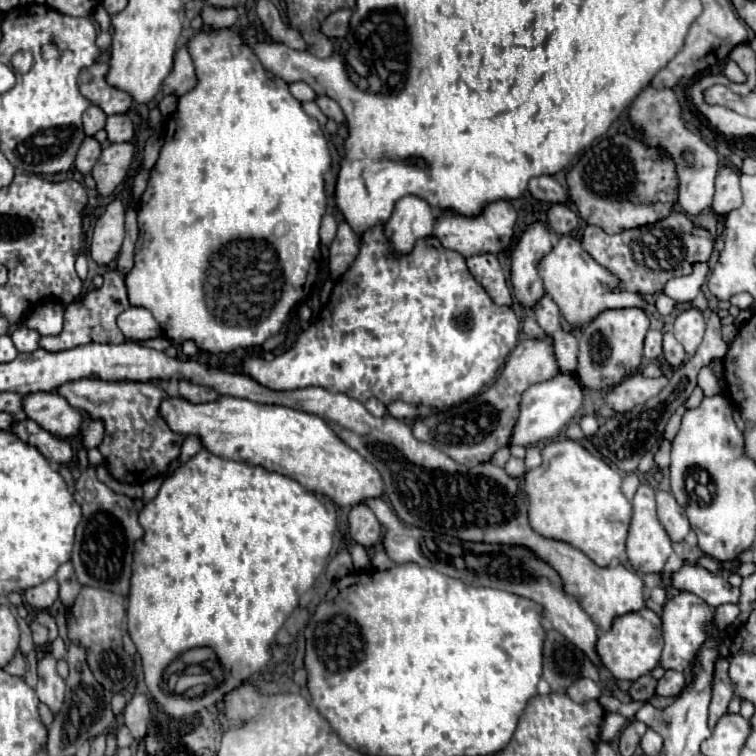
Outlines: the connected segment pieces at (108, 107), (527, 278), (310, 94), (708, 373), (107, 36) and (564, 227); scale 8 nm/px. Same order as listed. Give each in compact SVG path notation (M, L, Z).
M93 64L87 68L87 72L93 76L89 84L79 84L81 94L95 106L99 106L107 116L113 114L125 114L131 106L131 96L127 92L121 92L105 82L107 64Z
M541 222L531 224L517 242L517 248L511 256L511 282L515 298L525 308L533 310L545 294L537 266L541 258L547 256L549 252L551 252L551 234Z
M293 82L289 84L291 94L295 94L295 98L299 98L299 102L309 102L315 98L315 92L311 86L307 86L305 82Z
M705 366L701 372L699 372L699 388L705 392L705 396L715 396L721 392L721 386L719 386L719 380L715 376L715 372Z
M100 32L97 35L96 44L101 48L101 54L97 62L107 61L109 59L108 49L112 44L112 36L109 32Z
M555 204L547 212L547 222L555 234L565 236L571 234L571 230L577 226L577 214L567 204Z

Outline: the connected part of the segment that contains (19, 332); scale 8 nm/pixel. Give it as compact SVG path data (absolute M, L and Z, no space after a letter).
M19 326L19 328L15 328L13 330L13 334L11 334L11 340L13 340L13 344L15 344L15 348L19 350L19 352L33 352L33 350L37 350L39 348L39 332L35 332L35 330L31 330L31 328L27 328L27 326Z

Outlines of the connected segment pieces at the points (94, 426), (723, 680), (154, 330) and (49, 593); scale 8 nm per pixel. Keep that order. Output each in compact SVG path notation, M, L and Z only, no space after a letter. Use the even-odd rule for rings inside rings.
M101 418L89 420L89 422L83 426L81 436L83 436L83 446L85 446L85 448L97 448L97 446L101 444L103 434L105 434L103 426L105 426L105 424L103 424Z
M719 658L717 666L715 666L715 682L713 682L713 700L711 700L711 706L709 706L709 726L715 728L717 720L727 712L727 706L733 698L733 692L735 692L735 686L729 678L729 662L727 658Z
M137 306L123 310L117 318L117 326L121 328L127 340L147 340L161 334L153 314L147 308L137 308Z
M49 578L47 582L41 582L39 586L33 586L25 592L25 600L35 610L47 610L51 604L59 598L59 584L55 578Z

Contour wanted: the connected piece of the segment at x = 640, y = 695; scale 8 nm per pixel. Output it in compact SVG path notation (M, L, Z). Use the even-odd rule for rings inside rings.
M647 674L645 678L639 678L639 682L633 682L633 688L631 688L633 700L649 700L655 694L655 686L657 686L657 680L651 674Z

